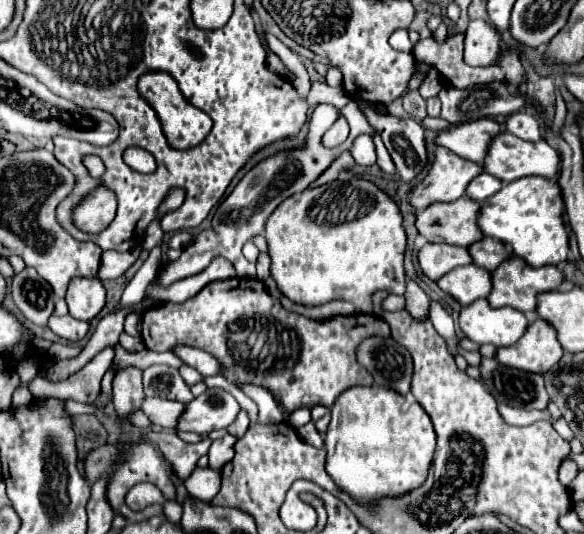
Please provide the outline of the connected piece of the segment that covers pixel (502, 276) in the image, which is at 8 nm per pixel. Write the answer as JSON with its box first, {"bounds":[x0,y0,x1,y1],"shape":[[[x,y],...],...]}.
{"bounds":[488,256,562,312],"shape":[[[512,256],[512,258],[504,260],[504,264],[500,264],[500,268],[496,268],[492,272],[492,292],[488,296],[488,302],[492,304],[492,308],[510,306],[520,312],[532,312],[536,306],[536,294],[556,290],[560,286],[560,282],[562,282],[562,272],[556,266],[532,268],[524,260]]]}

